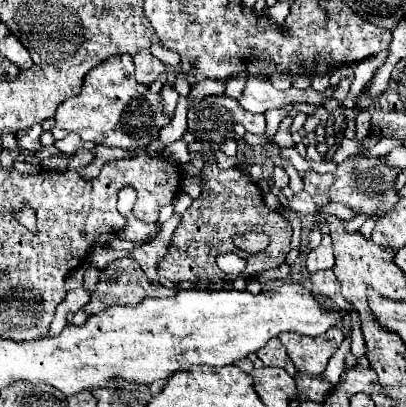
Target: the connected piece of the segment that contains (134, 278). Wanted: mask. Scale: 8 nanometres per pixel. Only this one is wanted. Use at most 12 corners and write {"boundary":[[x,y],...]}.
{"boundary":[[126,256],[108,264],[86,314],[138,306],[156,284]]}

